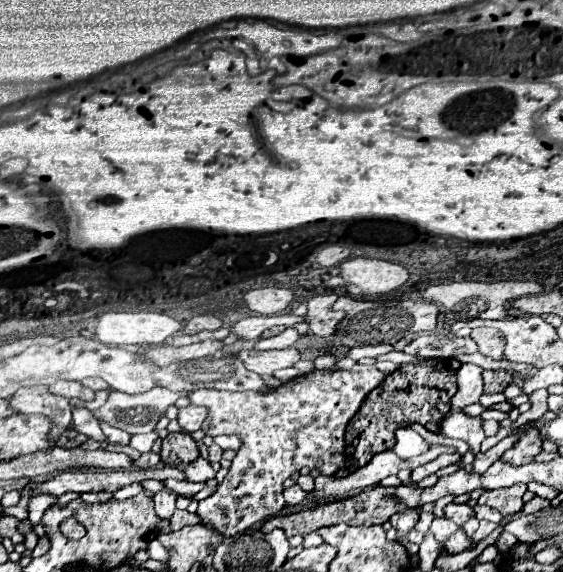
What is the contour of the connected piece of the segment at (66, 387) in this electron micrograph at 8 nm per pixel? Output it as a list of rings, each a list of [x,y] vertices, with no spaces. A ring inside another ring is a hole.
[[[57,380],[55,384],[49,386],[51,394],[59,394],[65,398],[81,398],[81,400],[93,400],[93,390],[85,388],[81,382],[73,382],[73,380]]]

